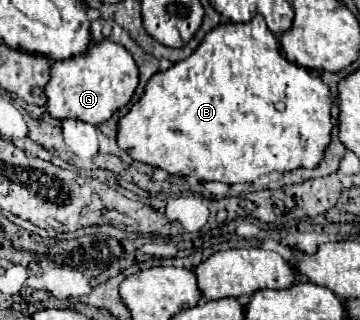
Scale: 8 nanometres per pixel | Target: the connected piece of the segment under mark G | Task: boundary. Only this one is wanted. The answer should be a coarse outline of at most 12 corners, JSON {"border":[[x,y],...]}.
{"border":[[112,42],[50,66],[52,118],[106,122],[138,86]]}

